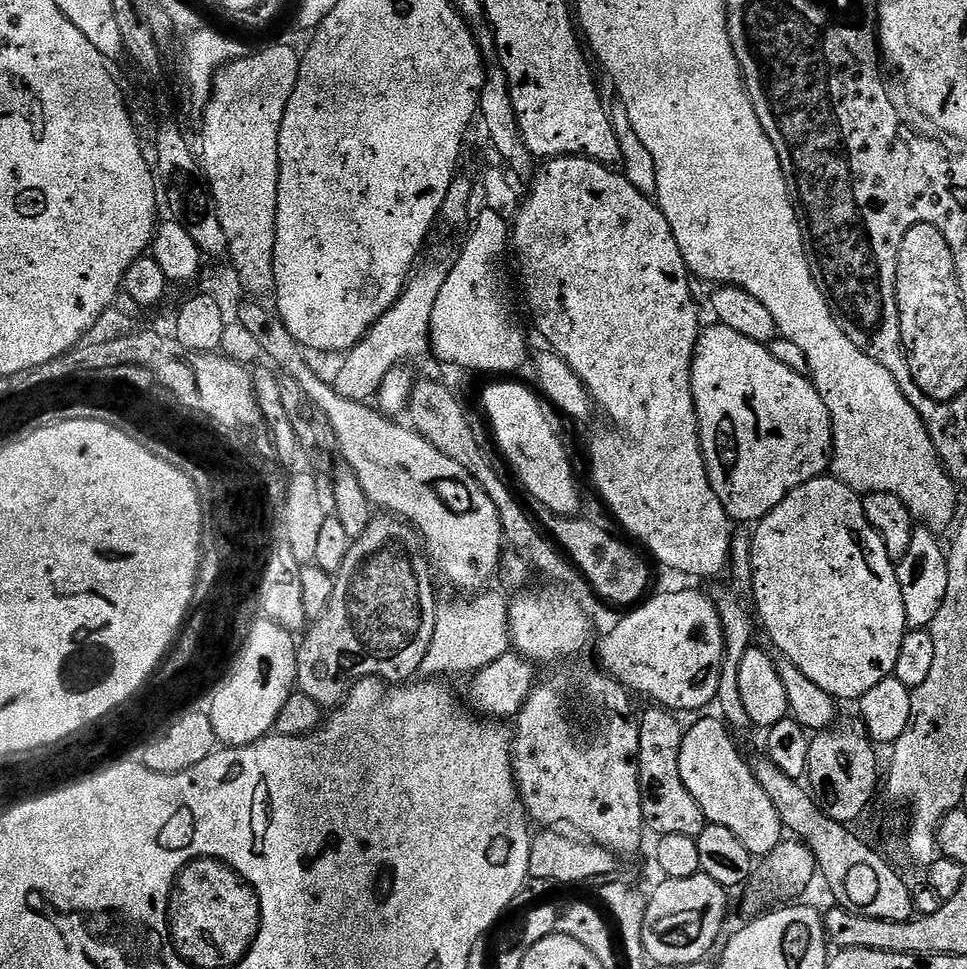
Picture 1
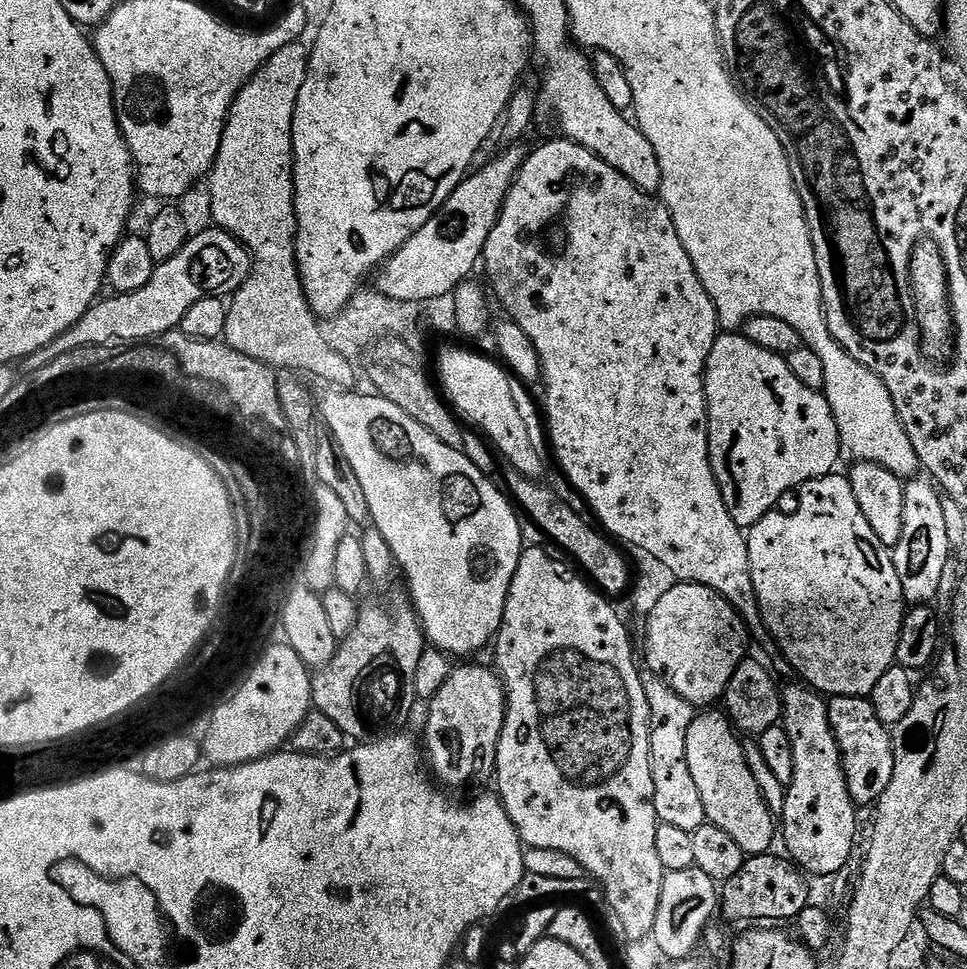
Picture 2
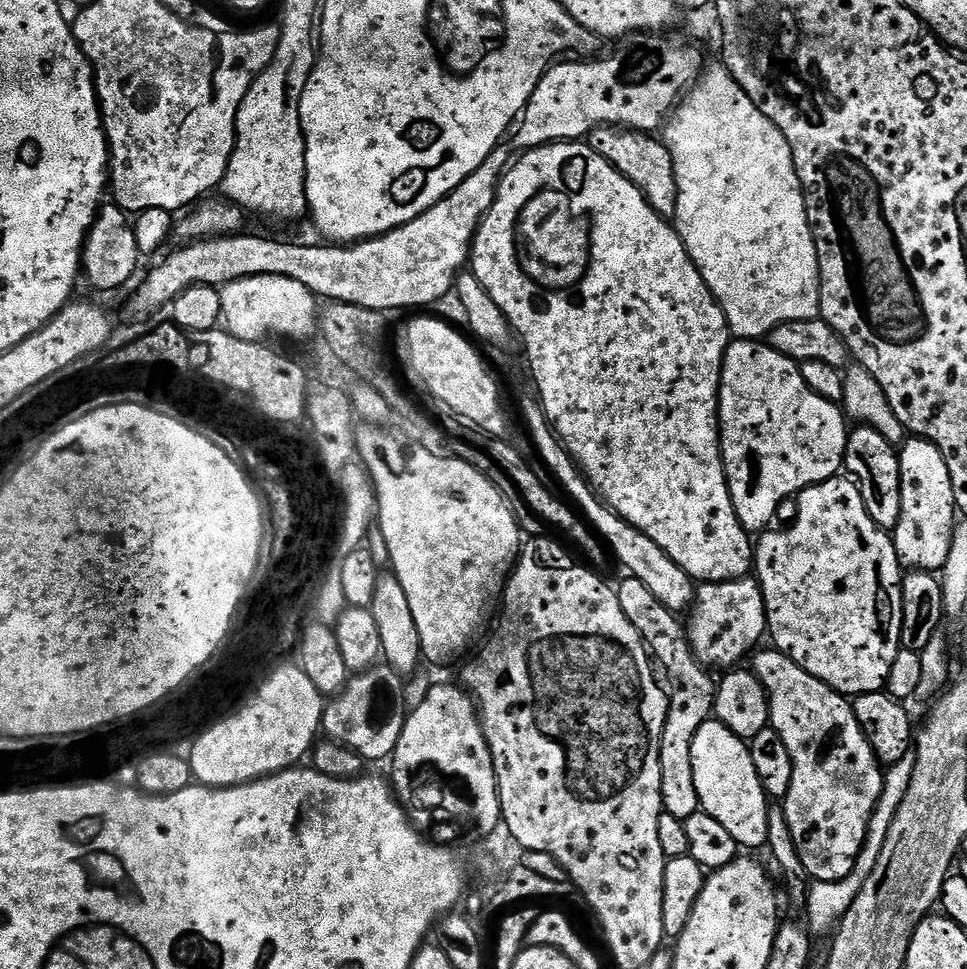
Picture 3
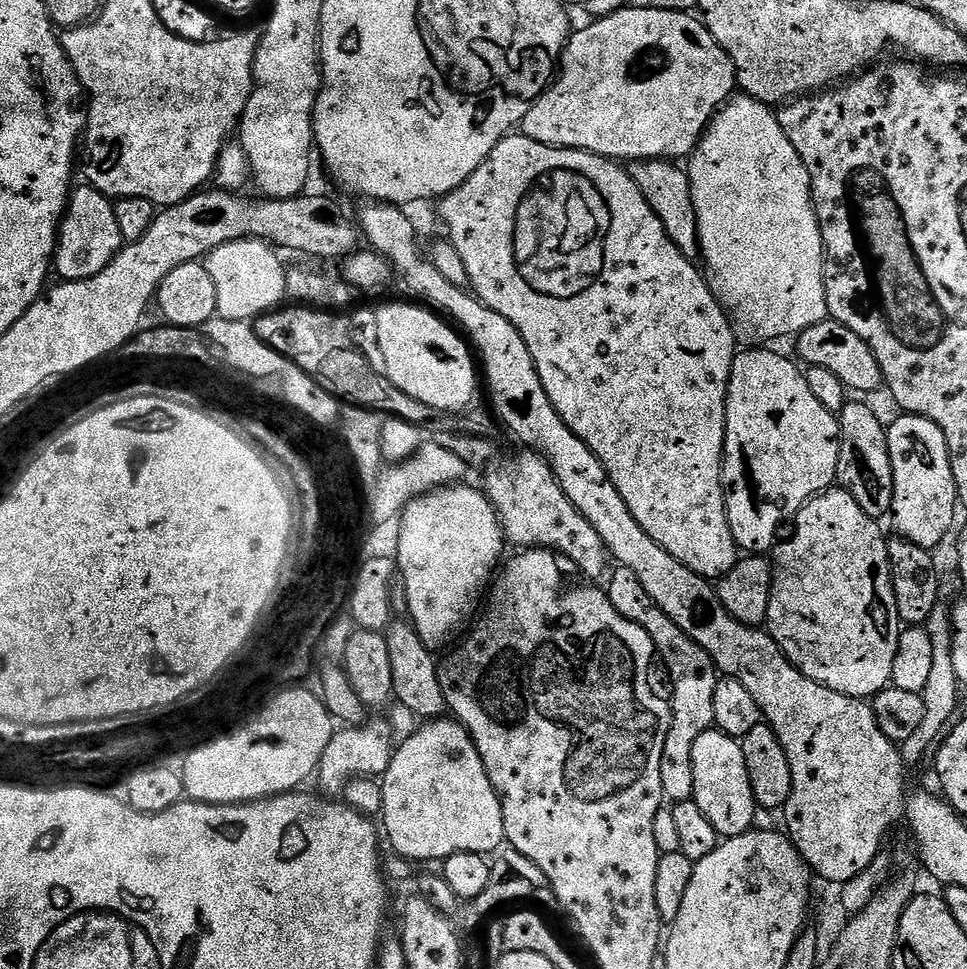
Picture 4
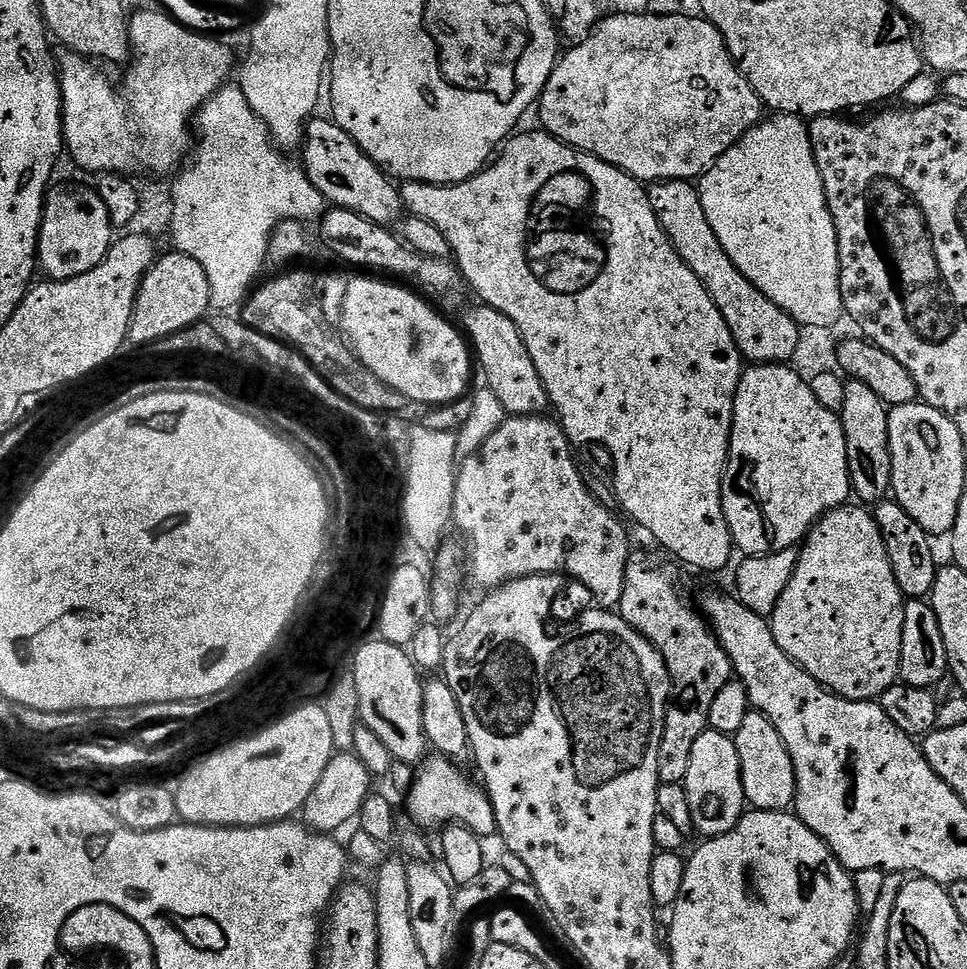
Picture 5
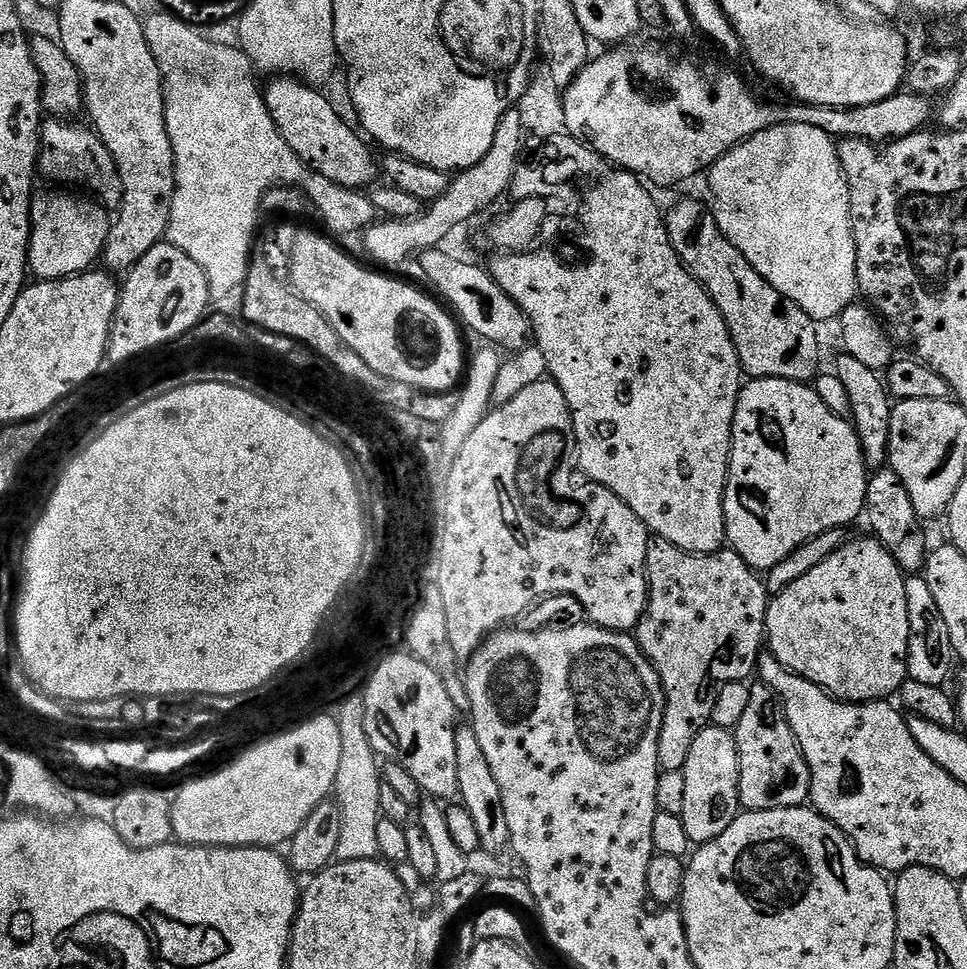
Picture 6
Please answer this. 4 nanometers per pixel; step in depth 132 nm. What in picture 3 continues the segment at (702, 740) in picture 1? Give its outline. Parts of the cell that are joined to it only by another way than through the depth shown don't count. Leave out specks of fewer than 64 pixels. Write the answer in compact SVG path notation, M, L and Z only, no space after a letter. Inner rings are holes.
M710 718L694 734L690 758L694 762L694 787L698 790L700 811L715 818L741 849L763 849L768 842L770 797L764 793L758 770L754 770L751 747L721 720Z

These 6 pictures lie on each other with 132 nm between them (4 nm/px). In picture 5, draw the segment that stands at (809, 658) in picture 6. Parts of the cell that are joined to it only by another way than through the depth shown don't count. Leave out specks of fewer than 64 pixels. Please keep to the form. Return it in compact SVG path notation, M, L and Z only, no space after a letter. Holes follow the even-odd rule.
M849 502L842 508L824 513L823 518L817 520L808 535L804 537L793 576L777 599L776 607L771 609L770 612L774 642L778 642L778 646L782 646L784 653L797 666L805 668L819 684L824 685L827 691L834 692L838 696L844 696L848 700L875 701L891 684L897 683L902 672L902 646L906 635L904 626L905 603L906 597L901 594L898 582L894 578L894 570L890 566L890 558L886 554L886 542L882 538L880 527L876 525L875 515L867 507L857 506L855 503Z

